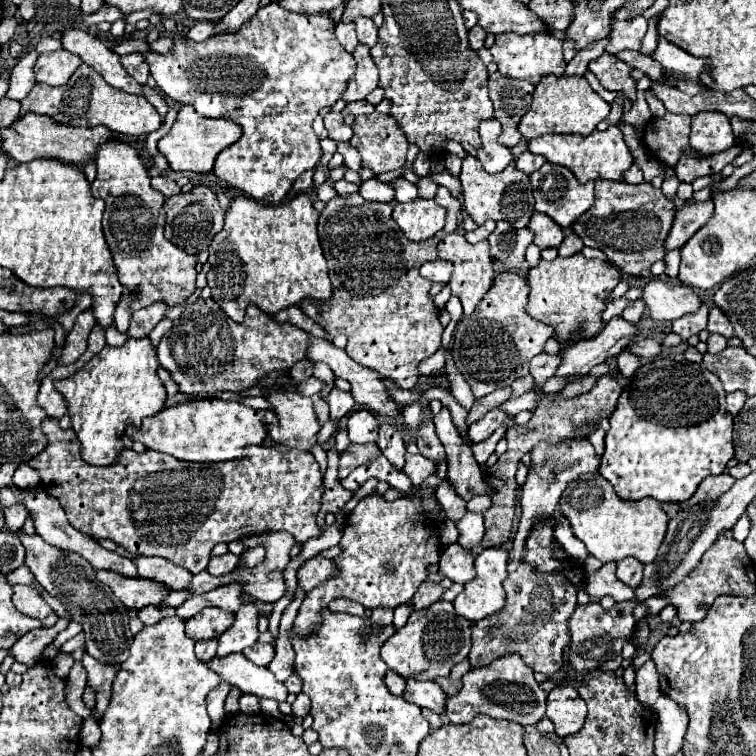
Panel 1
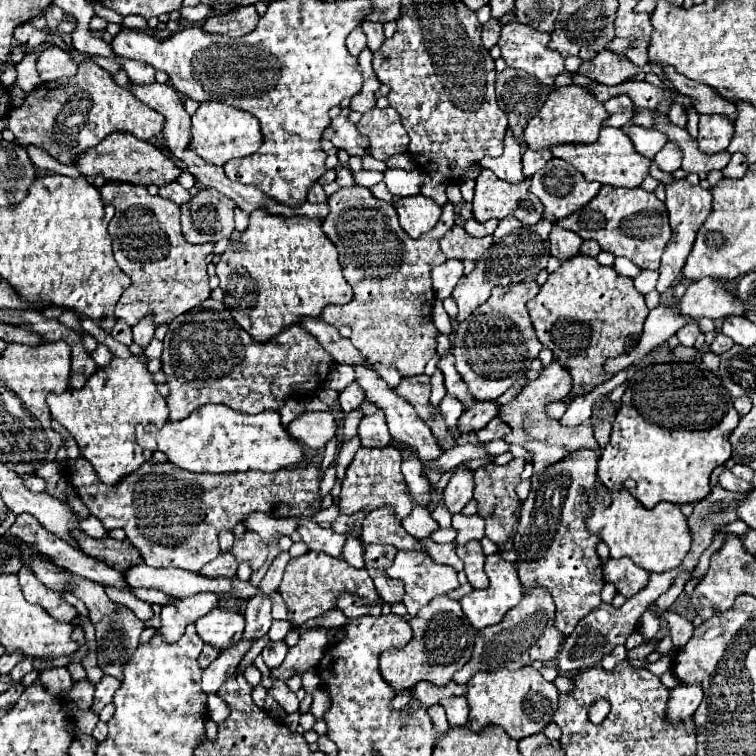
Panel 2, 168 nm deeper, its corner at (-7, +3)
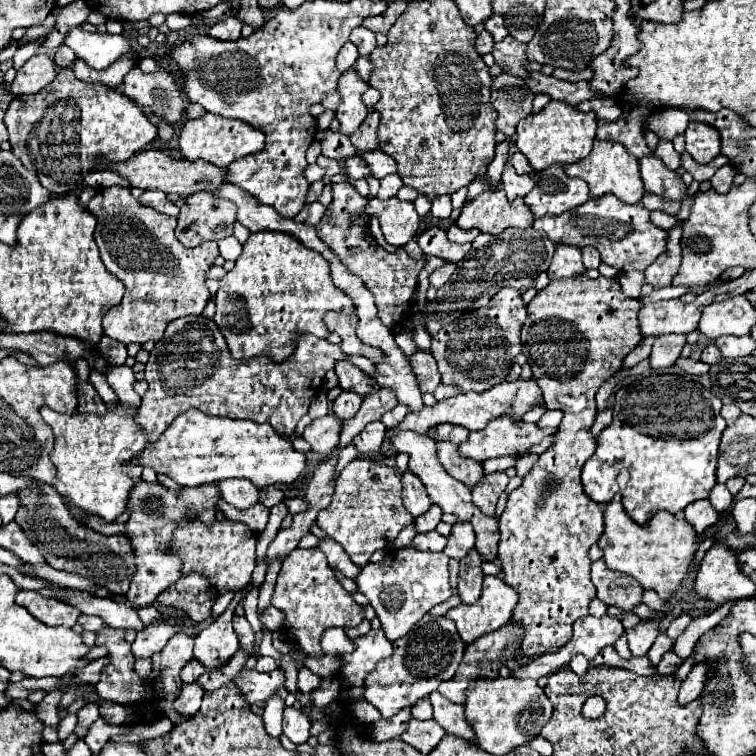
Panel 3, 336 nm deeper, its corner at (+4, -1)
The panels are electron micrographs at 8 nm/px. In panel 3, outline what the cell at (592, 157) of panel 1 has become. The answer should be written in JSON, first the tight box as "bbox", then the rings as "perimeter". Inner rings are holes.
{"bbox":[564,140,646,204],"perimeter":[[[596,140],[594,150],[590,152],[588,158],[584,158],[576,164],[564,166],[564,170],[572,178],[576,176],[576,178],[586,180],[588,186],[590,186],[590,196],[614,194],[624,204],[638,204],[642,200],[644,192],[646,192],[644,184],[642,184],[642,178],[640,178],[640,170],[638,170],[638,160],[632,158],[632,154],[628,154],[628,150],[624,150],[624,146],[620,146],[618,142]]]}

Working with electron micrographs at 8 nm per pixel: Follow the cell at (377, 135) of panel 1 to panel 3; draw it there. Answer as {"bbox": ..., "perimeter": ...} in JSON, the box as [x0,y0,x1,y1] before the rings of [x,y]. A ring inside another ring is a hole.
{"bbox":[350,112,380,150],"perimeter":[[[372,112],[366,116],[366,120],[360,124],[360,128],[350,136],[350,142],[358,150],[376,150],[378,148],[378,124],[380,124],[380,114]]]}

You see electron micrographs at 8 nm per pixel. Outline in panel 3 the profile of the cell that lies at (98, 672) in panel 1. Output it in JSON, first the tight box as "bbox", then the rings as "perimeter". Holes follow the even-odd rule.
{"bbox":[74,702,100,738],"perimeter":[[[88,702],[80,708],[80,712],[76,716],[78,716],[78,724],[74,728],[74,734],[76,734],[76,738],[84,738],[88,728],[100,718],[100,712],[98,712],[98,706],[94,702]]]}

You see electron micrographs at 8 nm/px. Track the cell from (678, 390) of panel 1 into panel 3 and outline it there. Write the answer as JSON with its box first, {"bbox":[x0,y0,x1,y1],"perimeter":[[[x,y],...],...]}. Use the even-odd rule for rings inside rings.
{"bbox":[582,374,726,526],"perimeter":[[[658,374],[638,378],[626,386],[620,386],[614,394],[614,420],[596,440],[596,452],[586,460],[582,468],[582,486],[588,498],[598,504],[608,504],[616,494],[622,496],[628,516],[646,526],[658,510],[670,514],[682,512],[688,504],[708,498],[716,484],[716,458],[720,436],[726,428],[726,420],[720,416],[722,402],[698,380],[676,374]]]}

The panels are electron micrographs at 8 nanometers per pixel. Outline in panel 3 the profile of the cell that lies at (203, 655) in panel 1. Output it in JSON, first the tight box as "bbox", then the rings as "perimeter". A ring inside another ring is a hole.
{"bbox":[180,660,206,684],"perimeter":[[[190,660],[184,668],[182,668],[182,672],[180,672],[180,680],[182,680],[182,684],[192,684],[192,682],[196,682],[198,678],[200,678],[200,674],[204,674],[206,670],[204,670],[204,666],[200,666],[200,662],[196,662],[196,660]]]}

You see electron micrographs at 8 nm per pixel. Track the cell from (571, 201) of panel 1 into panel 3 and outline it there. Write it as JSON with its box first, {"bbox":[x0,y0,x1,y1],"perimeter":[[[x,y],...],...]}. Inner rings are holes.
{"bbox":[524,166,588,218],"perimeter":[[[552,166],[534,174],[536,188],[524,198],[536,218],[546,214],[562,214],[584,204],[588,196],[588,184],[580,178],[570,178],[562,166]]]}

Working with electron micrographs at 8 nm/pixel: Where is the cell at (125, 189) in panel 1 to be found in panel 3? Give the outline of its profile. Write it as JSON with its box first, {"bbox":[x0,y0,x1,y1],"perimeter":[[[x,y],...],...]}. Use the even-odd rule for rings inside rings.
{"bbox":[88,186,218,344],"perimeter":[[[122,186],[98,190],[96,196],[88,204],[88,212],[94,214],[98,220],[94,238],[100,248],[104,266],[126,286],[126,294],[124,294],[122,302],[104,314],[102,326],[104,326],[106,336],[110,336],[122,344],[132,344],[132,342],[144,344],[146,340],[158,342],[164,336],[164,330],[172,320],[190,316],[190,314],[192,316],[202,314],[208,300],[212,298],[210,290],[206,288],[206,270],[210,270],[214,266],[214,260],[218,258],[216,242],[204,242],[198,248],[186,248],[174,236],[176,218],[160,214],[148,206],[140,206],[138,200],[130,194],[130,190],[122,188]]]}

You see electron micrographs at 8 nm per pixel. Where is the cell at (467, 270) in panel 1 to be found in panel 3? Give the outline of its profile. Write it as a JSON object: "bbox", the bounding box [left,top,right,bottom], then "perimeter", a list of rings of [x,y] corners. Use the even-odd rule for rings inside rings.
{"bbox":[418,226,470,262],"perimeter":[[[428,226],[418,236],[418,246],[426,256],[438,256],[446,262],[460,262],[464,254],[470,250],[470,244],[452,244],[446,238],[446,232],[438,226]]]}

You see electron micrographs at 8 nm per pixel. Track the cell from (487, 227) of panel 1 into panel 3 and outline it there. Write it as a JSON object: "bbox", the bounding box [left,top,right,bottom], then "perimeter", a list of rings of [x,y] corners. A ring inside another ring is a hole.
{"bbox":[446,224,480,244],"perimeter":[[[452,224],[446,234],[448,234],[448,240],[450,240],[450,242],[464,244],[464,242],[474,242],[474,238],[480,234],[480,230],[476,230],[476,228],[472,228],[472,230],[462,230],[462,228],[458,228],[456,224]]]}

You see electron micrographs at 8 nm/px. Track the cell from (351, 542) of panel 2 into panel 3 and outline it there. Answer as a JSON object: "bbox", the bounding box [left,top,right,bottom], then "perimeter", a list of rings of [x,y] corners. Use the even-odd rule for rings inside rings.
{"bbox":[356,546,450,642],"perimeter":[[[412,546],[392,550],[382,562],[370,562],[356,578],[358,590],[370,600],[376,616],[382,622],[382,630],[390,642],[404,636],[432,606],[448,600],[450,590],[448,556],[444,552],[422,552]]]}

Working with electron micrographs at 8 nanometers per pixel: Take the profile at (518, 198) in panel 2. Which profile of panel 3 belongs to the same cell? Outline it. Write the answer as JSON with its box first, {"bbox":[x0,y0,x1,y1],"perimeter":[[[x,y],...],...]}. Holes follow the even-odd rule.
{"bbox":[456,190,534,234],"perimeter":[[[490,190],[490,192],[482,192],[476,200],[472,200],[470,204],[464,206],[460,218],[456,220],[456,224],[462,230],[470,230],[470,228],[478,228],[484,234],[500,234],[502,230],[514,226],[514,228],[528,228],[534,222],[534,214],[532,210],[528,210],[528,206],[524,204],[522,198],[516,198],[512,204],[506,200],[504,190]]]}

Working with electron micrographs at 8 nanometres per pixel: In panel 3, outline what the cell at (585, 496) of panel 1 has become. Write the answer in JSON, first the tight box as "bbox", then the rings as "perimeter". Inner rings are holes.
{"bbox":[598,496,696,600],"perimeter":[[[616,496],[604,506],[604,534],[598,544],[604,550],[604,562],[608,568],[632,576],[644,590],[654,590],[662,600],[670,600],[678,590],[686,574],[694,564],[696,554],[696,530],[684,516],[668,512],[656,512],[648,526],[638,526],[622,508]]]}

